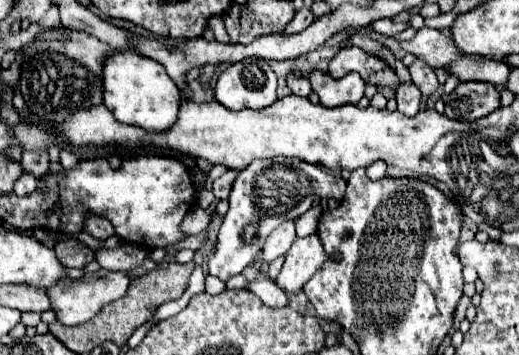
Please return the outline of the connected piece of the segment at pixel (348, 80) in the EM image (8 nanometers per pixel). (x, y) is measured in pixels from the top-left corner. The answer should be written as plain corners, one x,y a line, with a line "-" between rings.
312,73
312,89
320,95
324,107
340,107
348,103
358,103
364,97
366,83
360,75
346,75
342,79
332,79
328,73

